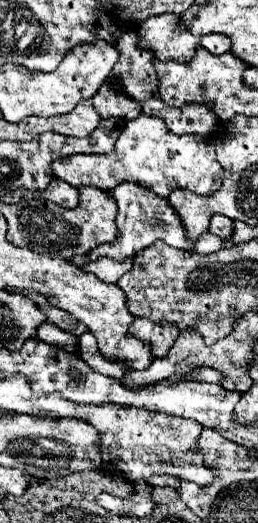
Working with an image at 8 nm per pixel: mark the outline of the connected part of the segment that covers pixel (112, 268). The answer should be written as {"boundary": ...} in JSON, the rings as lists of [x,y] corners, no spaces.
{"boundary":[[[101,257],[101,259],[89,261],[87,265],[83,265],[81,271],[97,275],[101,281],[117,283],[117,279],[121,279],[121,275],[129,273],[131,267],[133,267],[133,259],[131,257],[129,259],[123,259],[123,261],[115,261],[115,259],[109,259],[109,257]]]}

